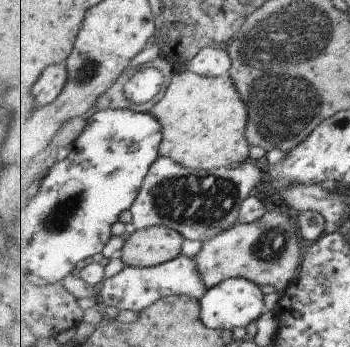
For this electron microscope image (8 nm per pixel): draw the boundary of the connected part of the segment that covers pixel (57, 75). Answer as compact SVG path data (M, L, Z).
M56 63L47 66L39 81L33 86L31 94L34 108L54 102L68 82L67 63Z

